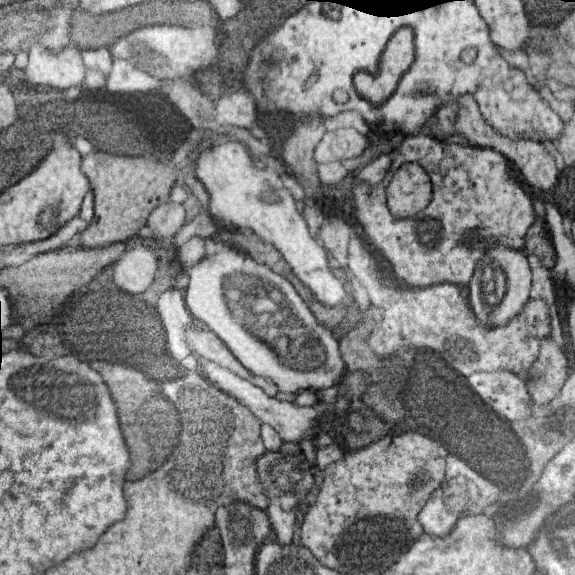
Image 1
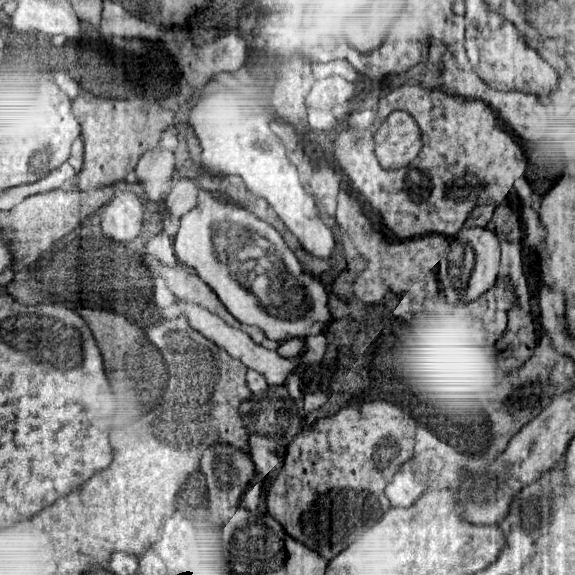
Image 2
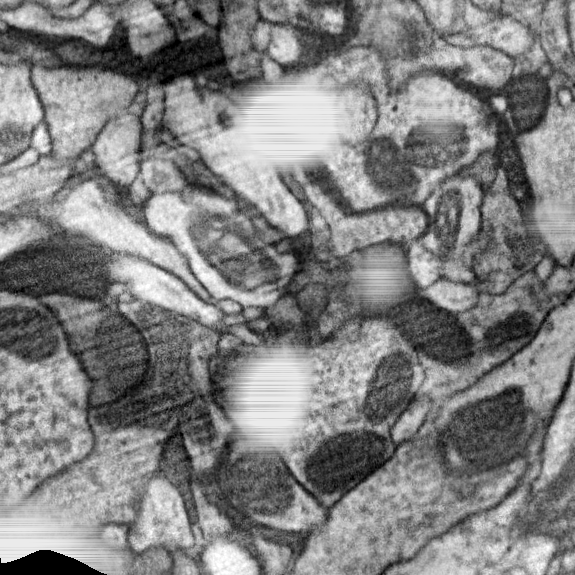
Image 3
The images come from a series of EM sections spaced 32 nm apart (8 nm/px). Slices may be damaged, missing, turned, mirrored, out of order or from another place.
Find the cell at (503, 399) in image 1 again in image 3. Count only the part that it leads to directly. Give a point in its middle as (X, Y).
(455, 298)

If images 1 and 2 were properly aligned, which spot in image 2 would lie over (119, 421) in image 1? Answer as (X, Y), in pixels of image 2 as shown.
(107, 367)

